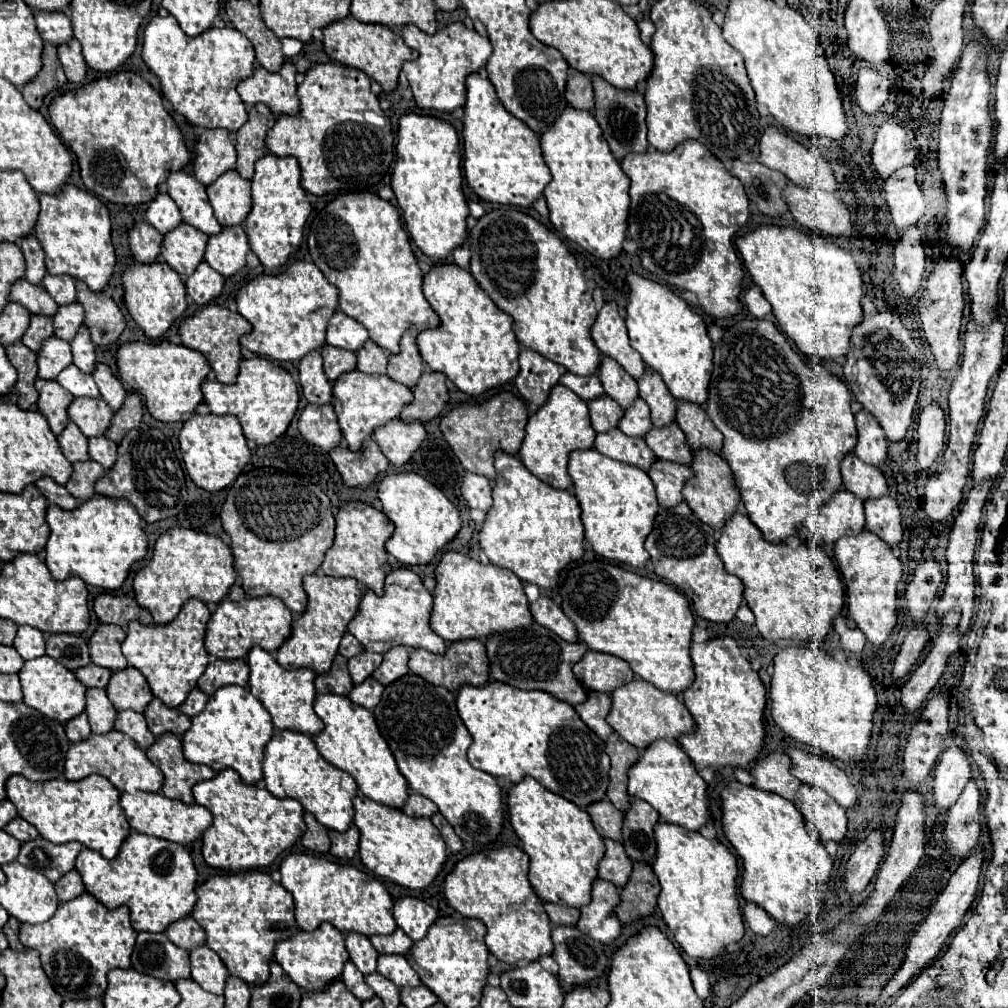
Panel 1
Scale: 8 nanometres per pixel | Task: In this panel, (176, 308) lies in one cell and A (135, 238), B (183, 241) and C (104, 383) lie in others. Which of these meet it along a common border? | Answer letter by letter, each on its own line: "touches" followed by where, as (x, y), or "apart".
A: touches (146, 262)
B: touches (172, 268)
C: apart

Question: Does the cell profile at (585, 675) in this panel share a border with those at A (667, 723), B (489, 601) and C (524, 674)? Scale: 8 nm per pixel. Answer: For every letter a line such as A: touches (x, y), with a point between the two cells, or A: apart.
A: touches (621, 684)
B: apart
C: touches (575, 674)

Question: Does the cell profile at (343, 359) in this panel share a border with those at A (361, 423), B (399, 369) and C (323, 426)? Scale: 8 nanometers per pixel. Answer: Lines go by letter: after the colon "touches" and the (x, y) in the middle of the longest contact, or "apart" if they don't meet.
A: touches (343, 373)
B: apart
C: apart

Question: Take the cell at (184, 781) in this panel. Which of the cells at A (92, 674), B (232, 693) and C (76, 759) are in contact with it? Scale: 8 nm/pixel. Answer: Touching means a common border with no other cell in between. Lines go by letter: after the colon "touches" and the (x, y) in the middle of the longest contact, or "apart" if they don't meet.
A: apart
B: touches (191, 760)
C: touches (156, 766)

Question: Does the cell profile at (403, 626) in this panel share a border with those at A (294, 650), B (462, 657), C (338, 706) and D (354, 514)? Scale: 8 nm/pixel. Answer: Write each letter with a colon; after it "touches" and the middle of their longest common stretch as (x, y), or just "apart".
A: touches (356, 611)
B: touches (430, 651)
C: apart
D: touches (374, 591)

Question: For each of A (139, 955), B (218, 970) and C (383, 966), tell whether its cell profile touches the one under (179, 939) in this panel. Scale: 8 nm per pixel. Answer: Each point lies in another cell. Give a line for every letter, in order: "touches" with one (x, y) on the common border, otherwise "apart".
A: touches (174, 943)
B: touches (196, 947)
C: apart

